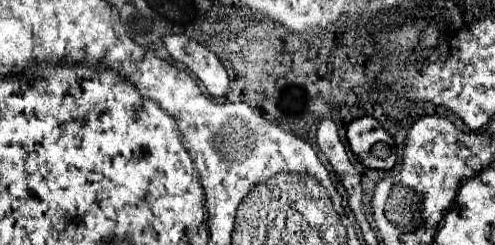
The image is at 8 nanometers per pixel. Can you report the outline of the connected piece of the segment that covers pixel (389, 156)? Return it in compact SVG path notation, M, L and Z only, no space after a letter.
M363 116L353 120L347 126L347 142L351 146L351 152L367 168L391 170L395 166L395 142L375 118Z

